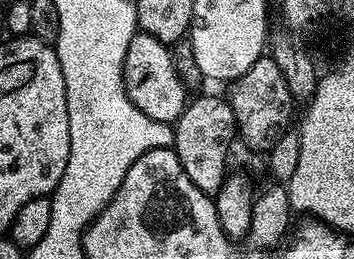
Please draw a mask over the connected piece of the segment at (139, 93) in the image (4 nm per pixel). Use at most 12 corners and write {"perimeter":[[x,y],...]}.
{"perimeter":[[137,31],[124,90],[142,115],[180,118],[186,90],[173,50]]}

